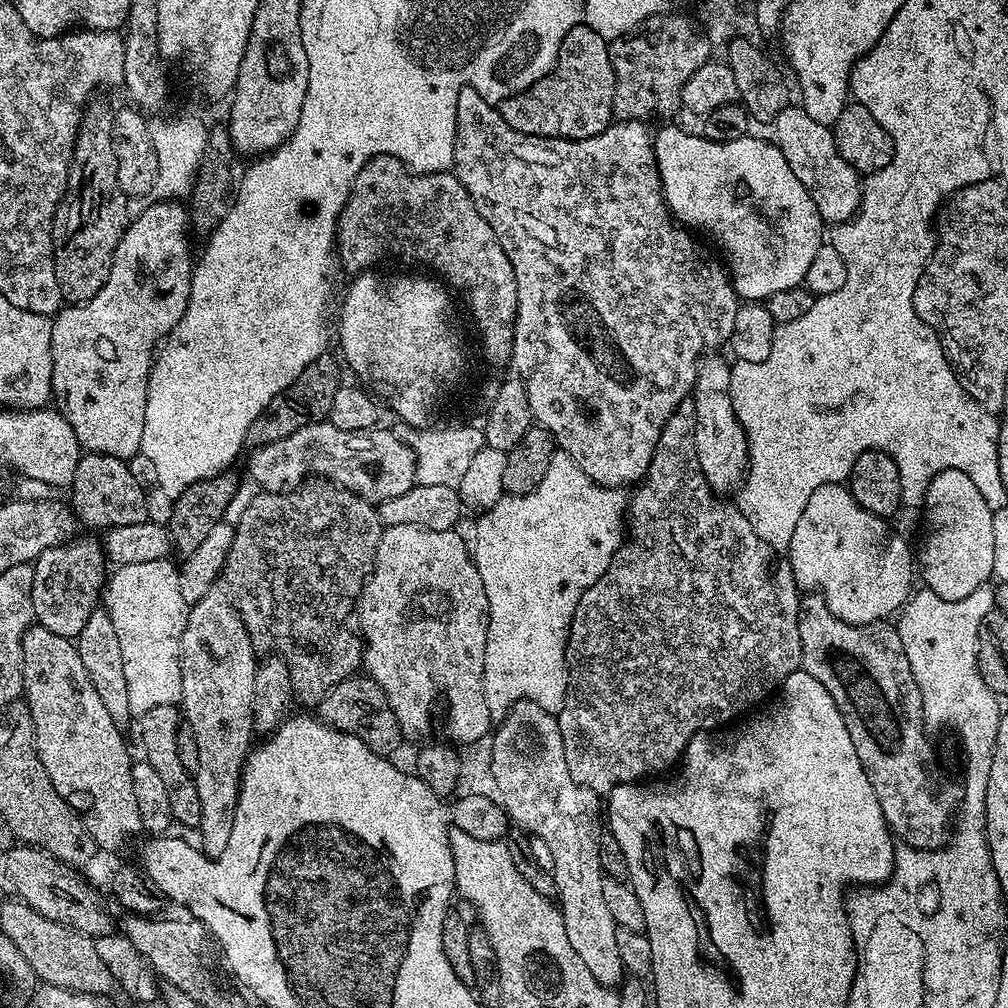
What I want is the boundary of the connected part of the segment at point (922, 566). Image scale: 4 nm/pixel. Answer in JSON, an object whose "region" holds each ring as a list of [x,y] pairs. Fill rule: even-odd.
{"region":[[[947,468],[930,482],[922,505],[928,533],[920,552],[918,548],[918,572],[924,575],[923,583],[944,601],[966,599],[993,579],[993,511],[970,474],[962,474],[962,470]]]}

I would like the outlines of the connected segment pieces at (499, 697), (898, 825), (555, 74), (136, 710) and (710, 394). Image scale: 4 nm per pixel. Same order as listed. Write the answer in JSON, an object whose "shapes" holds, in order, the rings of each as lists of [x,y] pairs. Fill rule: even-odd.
{"shapes":[[[[560,454],[555,457],[554,462],[546,469],[540,483],[532,492],[523,494],[504,494],[492,508],[479,513],[477,524],[476,544],[470,551],[476,561],[476,569],[482,578],[482,586],[486,590],[488,599],[488,633],[486,634],[486,658],[484,659],[484,693],[486,694],[486,706],[490,710],[493,721],[499,722],[508,715],[509,709],[514,704],[522,700],[529,700],[542,710],[558,714],[564,705],[564,693],[566,691],[566,663],[568,653],[566,651],[566,635],[572,626],[572,615],[576,613],[576,607],[580,605],[582,594],[610,566],[610,562],[616,557],[616,552],[620,549],[622,537],[620,537],[620,527],[626,524],[626,506],[624,510],[624,496],[620,488],[606,488],[602,484],[589,479],[580,465],[573,461],[567,454]]],[[[808,594],[800,601],[800,617],[798,618],[798,634],[802,642],[802,654],[800,662],[803,671],[809,672],[814,678],[818,678],[818,682],[822,682],[822,686],[826,686],[826,690],[830,690],[830,694],[834,698],[834,702],[838,706],[838,710],[842,714],[842,722],[846,722],[846,730],[850,730],[850,742],[854,742],[854,750],[858,750],[858,758],[862,762],[862,766],[866,770],[866,778],[870,778],[870,786],[874,786],[874,790],[878,794],[878,802],[884,811],[884,820],[894,829],[895,835],[913,836],[913,841],[920,842],[924,840],[936,840],[940,836],[940,831],[944,828],[944,823],[953,819],[954,813],[958,808],[958,788],[951,784],[946,777],[940,773],[942,767],[941,761],[938,759],[937,753],[934,751],[934,745],[928,738],[928,733],[924,730],[924,707],[922,706],[922,694],[918,682],[912,673],[910,661],[906,658],[906,650],[902,650],[902,638],[898,638],[898,630],[895,623],[877,622],[874,624],[847,624],[842,622],[842,618],[838,618],[826,606],[826,602],[819,594]]],[[[586,27],[571,28],[560,47],[556,65],[541,80],[534,82],[522,92],[505,96],[498,107],[506,126],[527,136],[544,136],[548,140],[581,140],[594,134],[602,134],[613,123],[614,70],[608,53],[609,41],[603,40],[594,30]]],[[[165,558],[154,562],[121,564],[115,569],[116,573],[113,576],[111,573],[106,580],[106,611],[113,620],[115,633],[118,634],[119,645],[122,648],[122,663],[129,691],[129,710],[136,718],[143,716],[146,710],[154,710],[154,706],[181,703],[180,643],[182,630],[186,630],[190,606],[182,598],[180,569],[170,561],[171,559]]],[[[705,355],[701,359],[696,370],[696,381],[690,393],[696,415],[694,442],[708,485],[717,494],[728,494],[724,492],[730,491],[732,487],[735,489],[746,475],[748,440],[744,436],[744,427],[738,422],[732,401],[732,383],[730,382],[732,364],[724,361],[720,356],[712,355]]]]}

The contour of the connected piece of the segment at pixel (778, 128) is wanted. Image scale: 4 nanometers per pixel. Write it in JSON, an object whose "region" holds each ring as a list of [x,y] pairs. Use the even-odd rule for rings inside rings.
{"region":[[[789,106],[772,121],[770,131],[782,158],[786,158],[790,170],[794,170],[794,178],[798,178],[798,182],[806,186],[810,198],[814,198],[821,221],[835,226],[851,220],[863,199],[862,180],[856,169],[838,154],[831,127],[814,122],[804,107]]]}

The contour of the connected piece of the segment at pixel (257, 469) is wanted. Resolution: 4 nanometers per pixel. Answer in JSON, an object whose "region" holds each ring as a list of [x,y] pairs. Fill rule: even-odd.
{"region":[[[331,422],[307,424],[302,430],[290,434],[273,444],[257,447],[256,452],[248,460],[248,472],[252,480],[265,492],[290,492],[299,488],[301,483],[309,478],[332,480],[338,486],[358,494],[364,500],[379,502],[386,498],[398,498],[398,494],[406,494],[417,484],[416,453],[407,439],[399,438],[392,432],[387,432],[384,426],[370,430],[338,430]]]}

